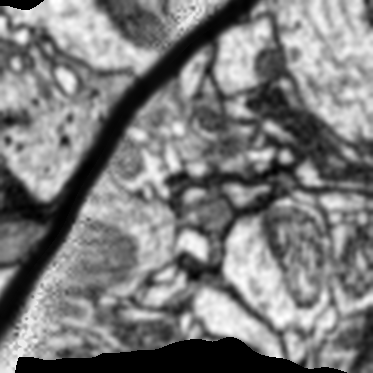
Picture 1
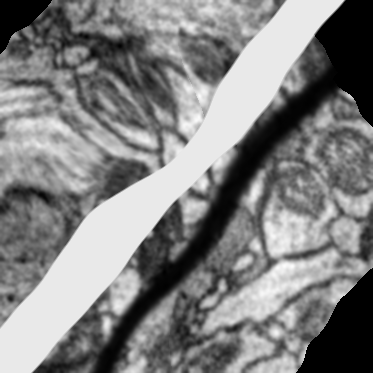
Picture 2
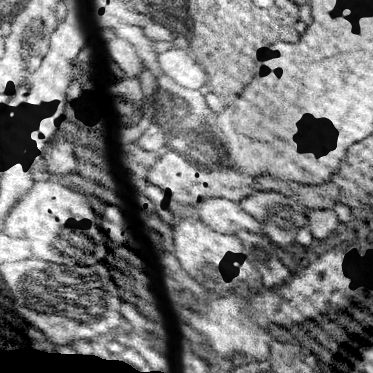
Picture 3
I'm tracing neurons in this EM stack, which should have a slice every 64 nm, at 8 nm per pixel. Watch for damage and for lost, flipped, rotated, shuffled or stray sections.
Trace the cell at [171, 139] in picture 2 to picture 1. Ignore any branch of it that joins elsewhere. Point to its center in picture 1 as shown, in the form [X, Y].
[188, 81]

